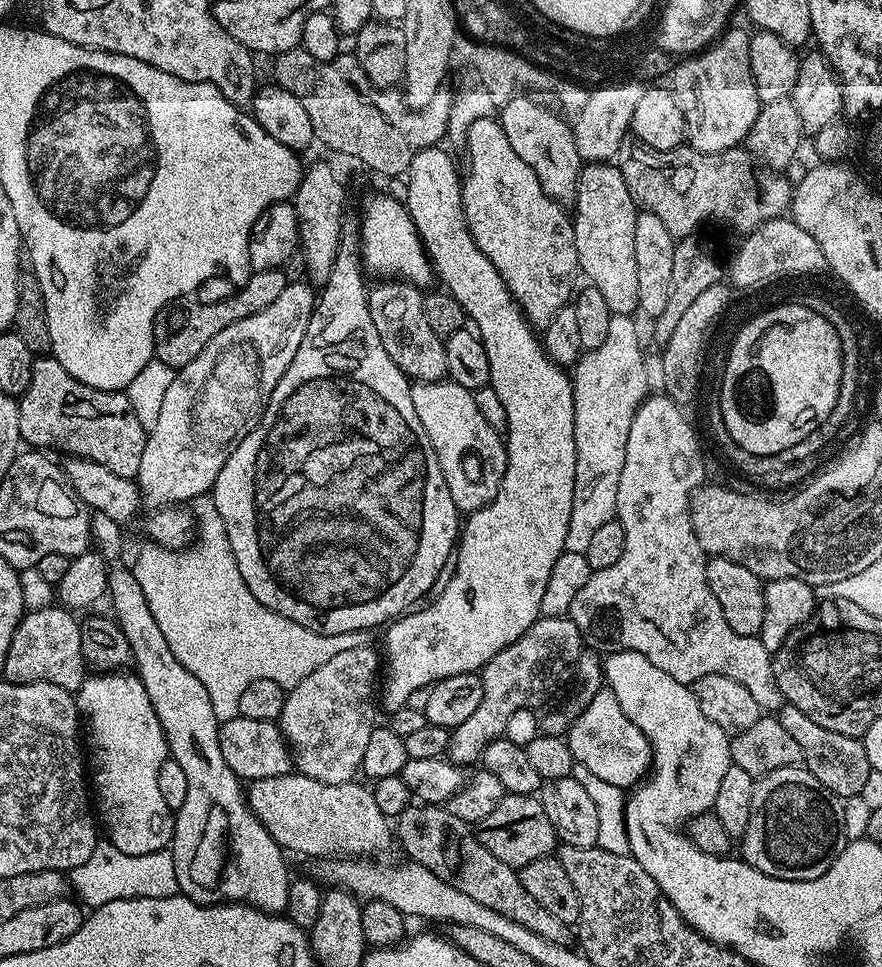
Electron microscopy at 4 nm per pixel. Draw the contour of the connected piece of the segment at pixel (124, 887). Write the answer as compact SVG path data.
M97 843L94 854L73 868L70 873L70 888L89 909L101 908L106 902L130 898L170 898L179 893L178 874L174 874L174 858L171 851L154 854L122 854L114 845Z

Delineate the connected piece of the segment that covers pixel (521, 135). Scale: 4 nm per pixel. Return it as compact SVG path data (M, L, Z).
M516 94L504 108L499 109L498 119L502 130L506 130L506 138L510 141L510 147L513 148L514 154L538 174L538 182L542 190L557 204L561 206L572 206L576 202L576 183L580 177L582 161L578 154L578 146L574 146L574 134L572 133L572 124L559 111L551 112L544 104L539 104L539 99L533 98L528 94Z

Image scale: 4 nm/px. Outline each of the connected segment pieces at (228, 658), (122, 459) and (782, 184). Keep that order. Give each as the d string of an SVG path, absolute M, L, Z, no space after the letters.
M211 495L199 496L190 511L196 517L196 534L192 543L186 548L164 548L161 544L145 543L145 548L136 556L134 571L138 586L142 586L142 594L146 594L150 614L154 614L154 622L158 622L158 630L162 630L162 638L166 638L174 658L178 658L178 662L182 662L182 666L186 666L186 670L206 686L217 720L233 720L240 715L238 698L250 682L270 678L270 682L278 682L278 686L291 690L302 682L302 678L314 674L318 666L330 662L334 654L361 643L359 632L337 636L307 632L298 626L298 622L290 622L290 618L262 606L262 602L250 594L250 586L246 586L238 570L234 550L230 550L230 538L226 538L226 522L222 522L222 514L218 514L218 506Z
M40 354L33 359L30 370L30 386L18 397L20 413L18 426L20 438L25 445L36 450L52 450L68 452L69 457L81 456L90 462L98 462L98 466L106 466L106 470L114 470L122 478L131 480L138 474L138 466L142 463L142 450L146 446L146 429L138 422L138 414L134 414L134 406L130 406L124 392L107 392L86 386L74 379L56 357L51 354Z
M684 146L678 152L680 160L672 160L676 158L665 158L653 148L635 147L625 147L618 157L620 173L626 178L626 190L630 190L637 209L658 214L666 230L677 238L693 235L699 224L712 219L732 220L734 227L747 234L765 220L783 217L791 209L794 184L784 174L777 175L780 176L777 180L762 181L760 196L736 208L736 164L731 155L697 152L691 146Z

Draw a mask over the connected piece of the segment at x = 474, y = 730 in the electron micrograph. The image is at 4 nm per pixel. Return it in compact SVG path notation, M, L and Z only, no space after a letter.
M541 615L506 650L498 650L490 662L479 671L482 678L482 703L462 722L462 726L451 729L447 759L459 766L467 766L483 757L490 742L501 739L506 730L506 722L518 710L531 708L540 710L547 700L552 700L577 675L579 658L586 651L584 637L578 626L567 615L548 617Z

